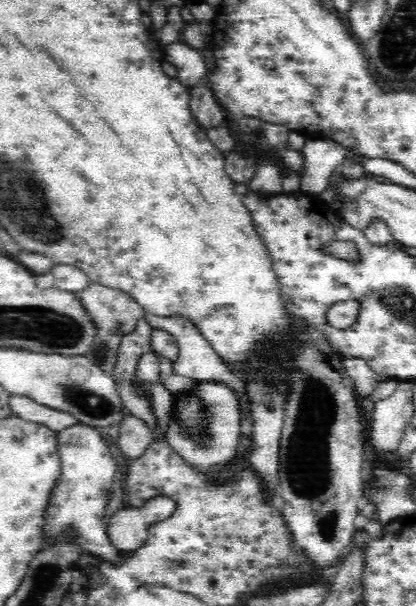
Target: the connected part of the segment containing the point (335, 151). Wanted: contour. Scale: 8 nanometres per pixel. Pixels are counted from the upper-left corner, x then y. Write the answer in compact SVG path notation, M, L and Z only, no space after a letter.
M311 136L301 148L307 161L307 171L301 178L299 195L319 197L327 189L327 177L335 165L344 159L344 148L329 139Z

